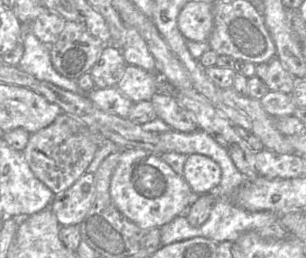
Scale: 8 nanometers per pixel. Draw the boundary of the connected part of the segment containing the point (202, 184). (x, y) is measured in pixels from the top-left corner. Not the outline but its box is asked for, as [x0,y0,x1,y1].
[183,155,221,196]

